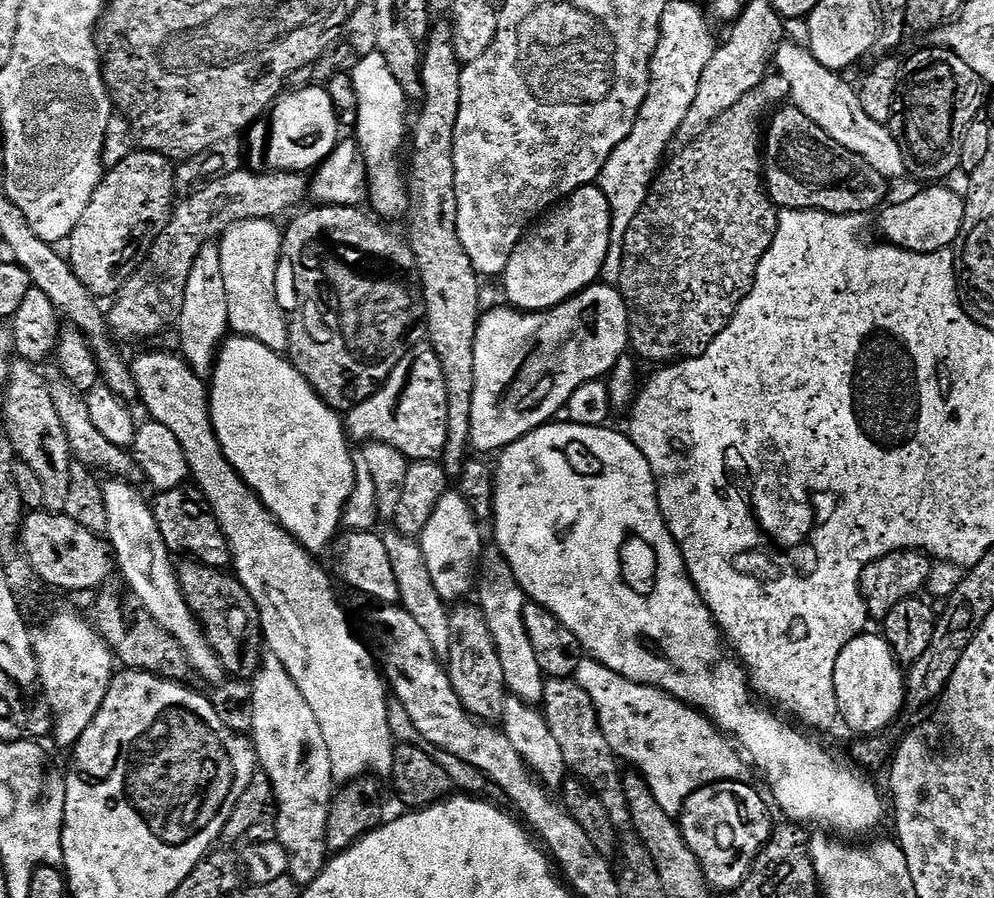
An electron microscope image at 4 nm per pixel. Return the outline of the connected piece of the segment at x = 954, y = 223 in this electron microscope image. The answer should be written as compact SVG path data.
M948 186L925 187L925 192L920 192L893 208L885 207L884 217L880 220L880 228L884 231L883 239L895 247L907 248L910 252L944 252L955 240L957 243L964 226L964 200L958 193L944 187Z

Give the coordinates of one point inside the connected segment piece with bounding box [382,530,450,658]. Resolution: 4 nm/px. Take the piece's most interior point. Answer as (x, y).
(418, 596)

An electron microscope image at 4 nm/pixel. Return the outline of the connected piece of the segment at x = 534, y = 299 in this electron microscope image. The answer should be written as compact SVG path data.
M588 184L571 192L563 202L539 217L517 242L502 277L504 296L508 299L505 301L522 312L546 312L549 308L557 308L562 302L578 295L583 288L589 288L601 279L604 262L610 255L608 246L612 241L612 211L604 192L596 184Z

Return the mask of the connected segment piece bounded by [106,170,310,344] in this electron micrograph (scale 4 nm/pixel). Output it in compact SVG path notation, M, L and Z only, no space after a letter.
M241 170L221 180L209 180L199 190L181 199L184 200L181 204L179 201L175 205L172 217L150 249L152 261L133 274L120 289L117 304L107 309L108 327L120 344L148 340L168 323L173 323L174 309L183 302L187 276L201 248L219 241L235 223L278 217L279 212L294 207L303 198L305 200L309 191L310 180L305 173L276 172L268 174L272 176L255 176L248 171Z

